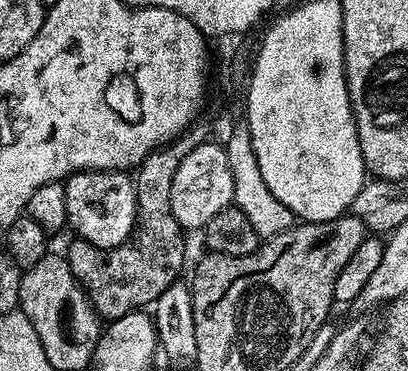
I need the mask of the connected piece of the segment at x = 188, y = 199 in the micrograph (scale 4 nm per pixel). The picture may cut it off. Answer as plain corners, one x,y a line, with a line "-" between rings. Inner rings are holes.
206,142
197,146
195,149
190,150
189,154
177,166
177,172
173,177
172,188
173,218
177,218
177,222
183,229
206,229
208,222
217,214
221,214
221,210
232,207
234,199
233,170
229,168
227,149
222,143
213,144
213,142

